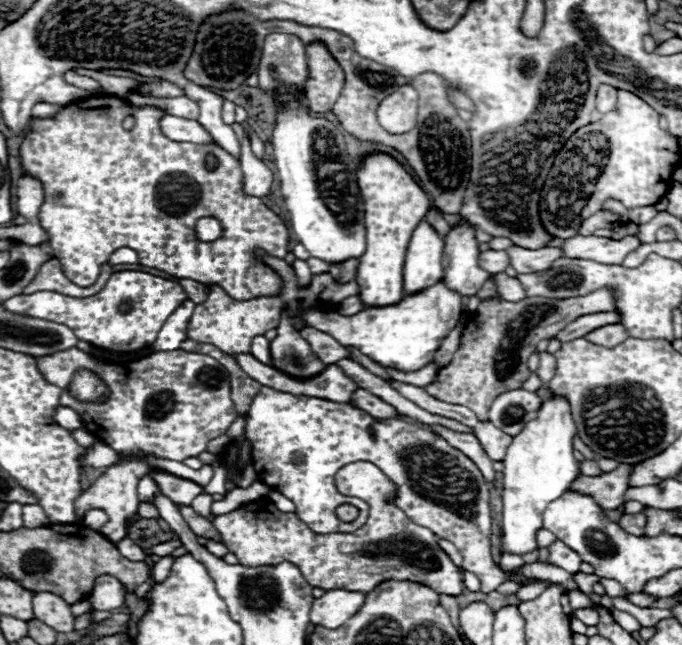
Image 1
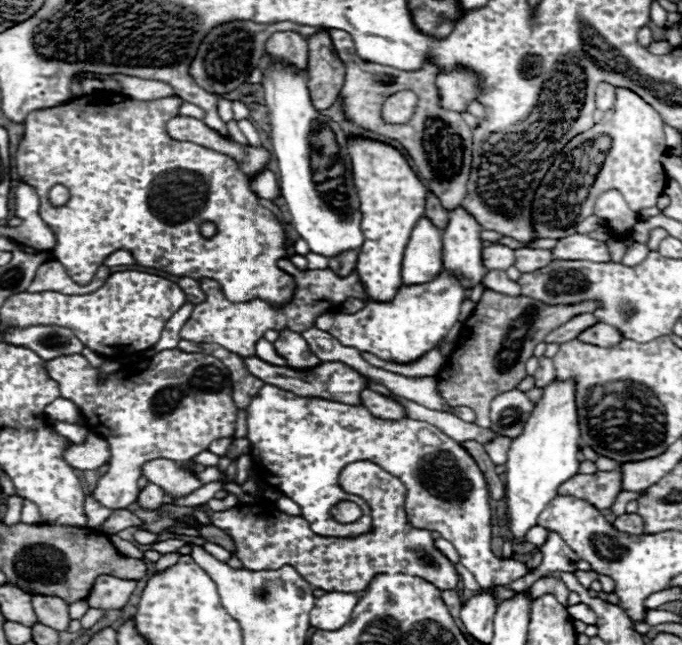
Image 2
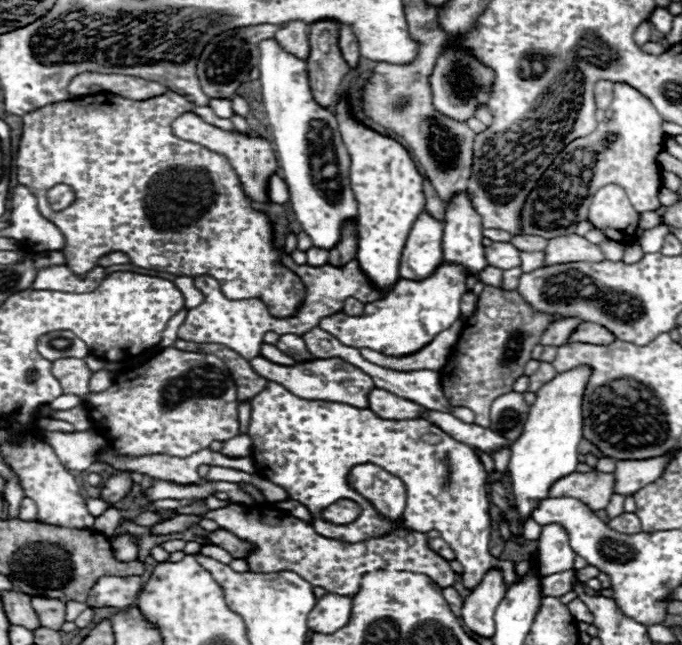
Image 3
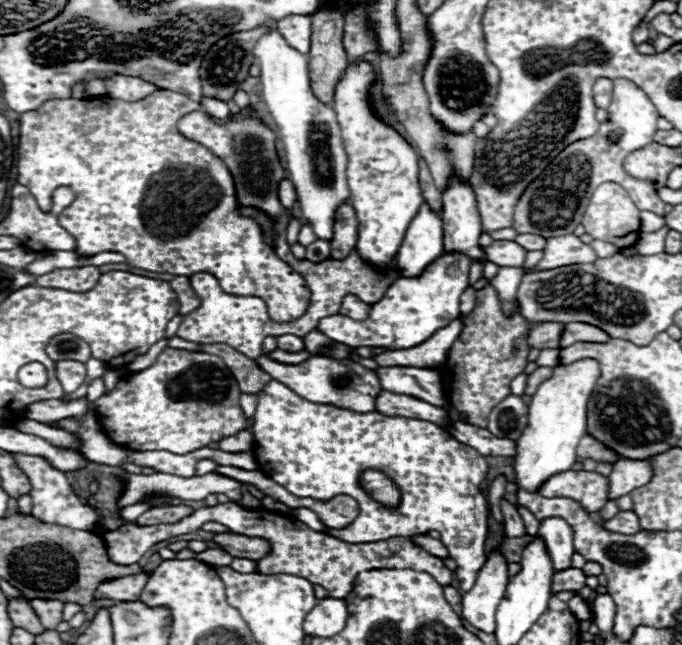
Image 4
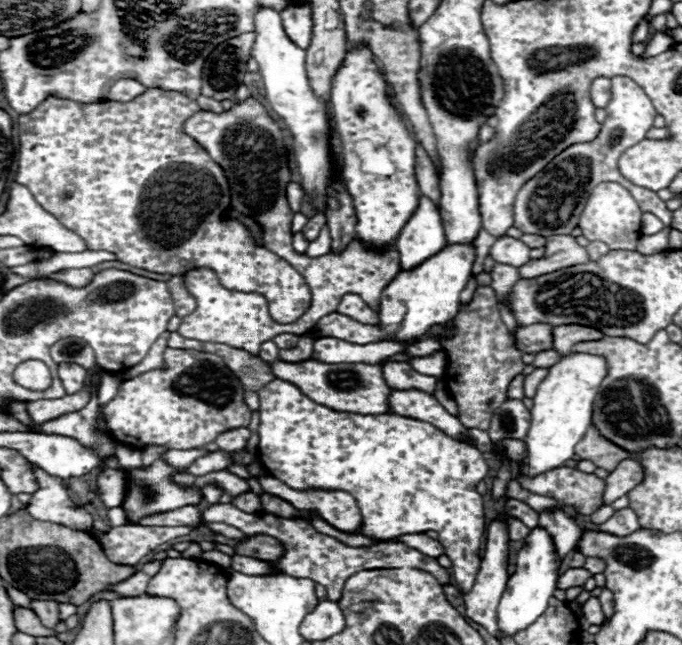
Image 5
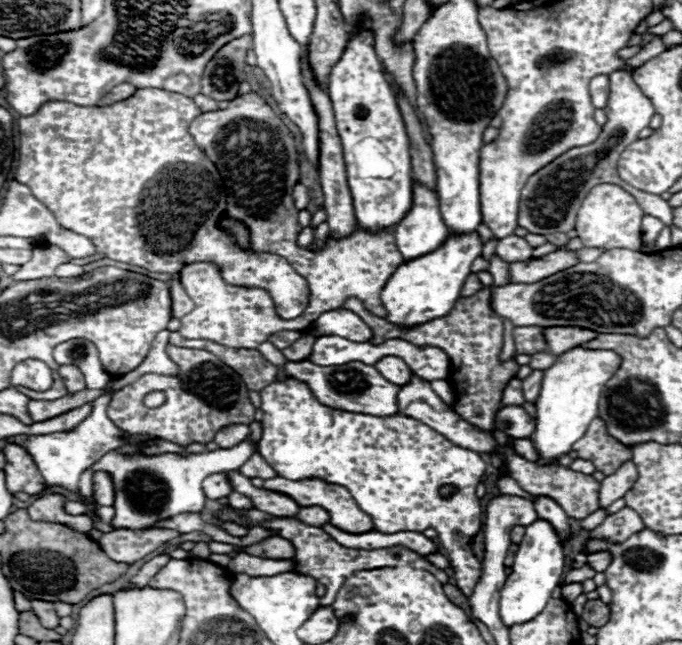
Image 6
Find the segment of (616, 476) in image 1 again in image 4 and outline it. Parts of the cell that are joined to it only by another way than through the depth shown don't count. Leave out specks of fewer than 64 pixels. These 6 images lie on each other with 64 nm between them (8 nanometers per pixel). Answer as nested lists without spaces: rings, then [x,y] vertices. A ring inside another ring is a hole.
[[[574,472],[556,474],[540,488],[546,498],[572,498],[588,512],[598,512],[608,502],[608,478],[598,472]]]

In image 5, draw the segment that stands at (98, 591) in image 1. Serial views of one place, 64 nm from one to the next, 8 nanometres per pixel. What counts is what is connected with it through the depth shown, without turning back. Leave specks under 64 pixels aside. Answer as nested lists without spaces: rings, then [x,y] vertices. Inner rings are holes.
[[[150,562],[150,564],[144,564],[142,570],[138,570],[136,574],[132,574],[130,578],[118,582],[118,584],[112,584],[108,586],[106,590],[114,590],[118,596],[142,596],[144,590],[146,590],[146,584],[150,582],[150,578],[160,570],[160,564],[162,562]]]

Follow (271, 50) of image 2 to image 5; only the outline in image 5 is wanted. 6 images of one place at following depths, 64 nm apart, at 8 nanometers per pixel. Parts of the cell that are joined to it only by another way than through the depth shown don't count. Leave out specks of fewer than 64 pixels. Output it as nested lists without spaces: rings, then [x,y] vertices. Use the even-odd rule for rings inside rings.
[[[290,6],[282,12],[282,28],[286,36],[296,42],[302,50],[310,46],[312,38],[312,8],[306,6]]]

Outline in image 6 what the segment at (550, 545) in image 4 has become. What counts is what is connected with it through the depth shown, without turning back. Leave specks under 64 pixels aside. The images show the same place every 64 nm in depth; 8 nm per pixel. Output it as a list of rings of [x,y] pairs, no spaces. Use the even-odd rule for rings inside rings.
[[[538,498],[538,502],[534,506],[536,506],[536,512],[538,512],[538,518],[550,522],[552,528],[556,530],[560,542],[566,544],[566,540],[572,534],[572,530],[570,530],[568,516],[564,514],[564,510],[556,502],[552,502],[552,498]]]

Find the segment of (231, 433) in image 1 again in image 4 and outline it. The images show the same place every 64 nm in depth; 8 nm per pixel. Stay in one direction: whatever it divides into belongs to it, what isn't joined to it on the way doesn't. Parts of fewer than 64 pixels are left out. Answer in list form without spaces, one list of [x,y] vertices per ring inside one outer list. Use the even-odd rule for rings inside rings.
[[[241,394],[240,407],[247,418],[251,418],[255,412],[257,404],[257,395],[254,394]]]

